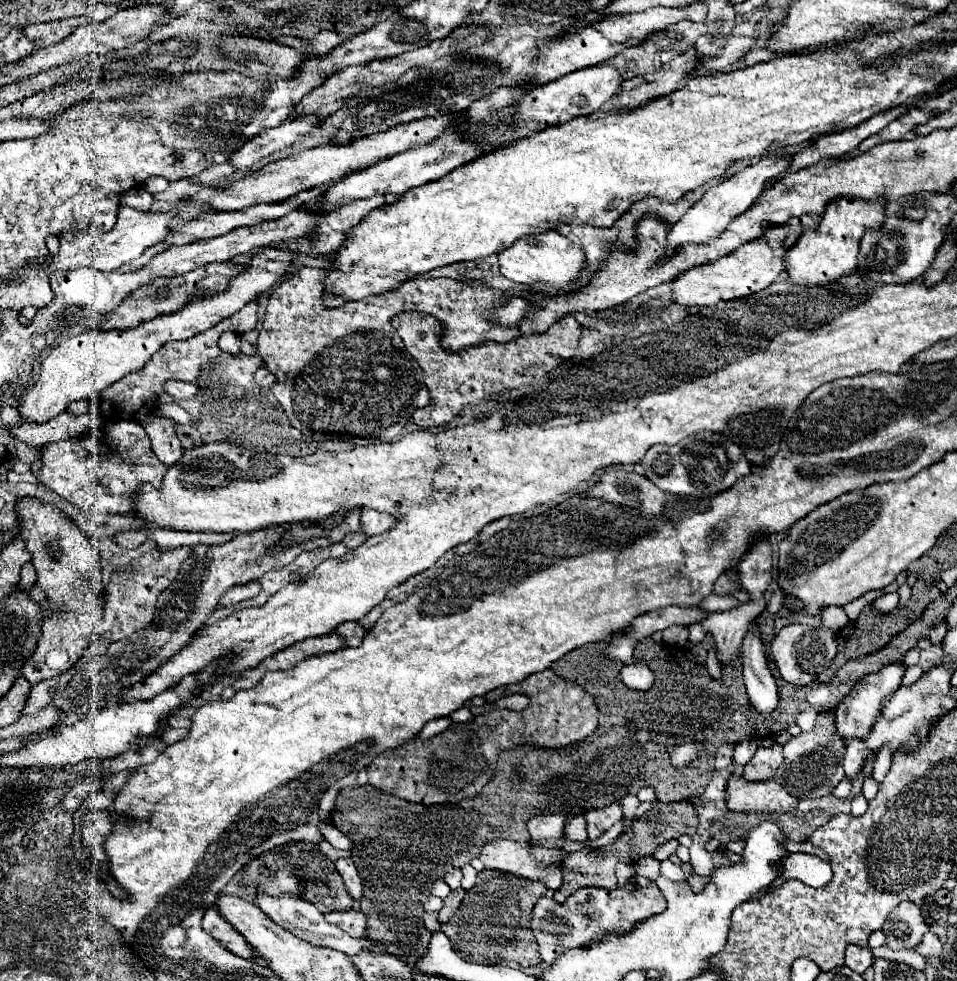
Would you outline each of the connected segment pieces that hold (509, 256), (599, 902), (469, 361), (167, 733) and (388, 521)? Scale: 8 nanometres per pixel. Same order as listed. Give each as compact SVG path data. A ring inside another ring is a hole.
M556 230L544 232L544 234L532 234L524 236L514 242L514 246L506 248L498 256L500 260L500 272L520 284L532 284L532 282L544 282L554 288L564 288L566 284L578 280L588 270L588 260L580 246L576 246L570 238L558 234Z
M632 876L624 888L580 888L564 904L542 896L534 906L530 930L540 946L542 960L546 964L554 964L562 952L570 948L582 948L582 944L592 944L610 932L630 932L636 922L652 914L660 914L664 908L666 900L658 886L648 878Z
M400 312L392 318L392 328L400 334L400 338L406 344L406 350L414 356L414 360L424 370L424 380L430 388L430 404L426 408L420 408L414 412L414 424L420 428L432 428L432 426L444 426L452 422L456 416L462 416L464 408L474 402L490 402L490 400L516 400L526 396L538 396L540 392L548 390L550 382L560 378L568 368L572 358L578 352L578 342L582 336L582 324L574 316L562 316L558 322L554 322L546 332L530 334L530 336L516 336L514 340L506 344L480 344L478 348L466 348L466 352L446 352L442 348L442 324L434 316L426 316L424 312Z
M168 728L168 730L164 730L162 740L164 740L166 744L174 744L174 742L186 738L186 736L188 736L188 730L186 730L186 728Z
M362 508L362 516L360 516L360 524L362 524L362 534L366 538L374 536L374 534L382 534L388 528L394 526L394 518L392 516L384 516L382 512L376 512L372 508Z

